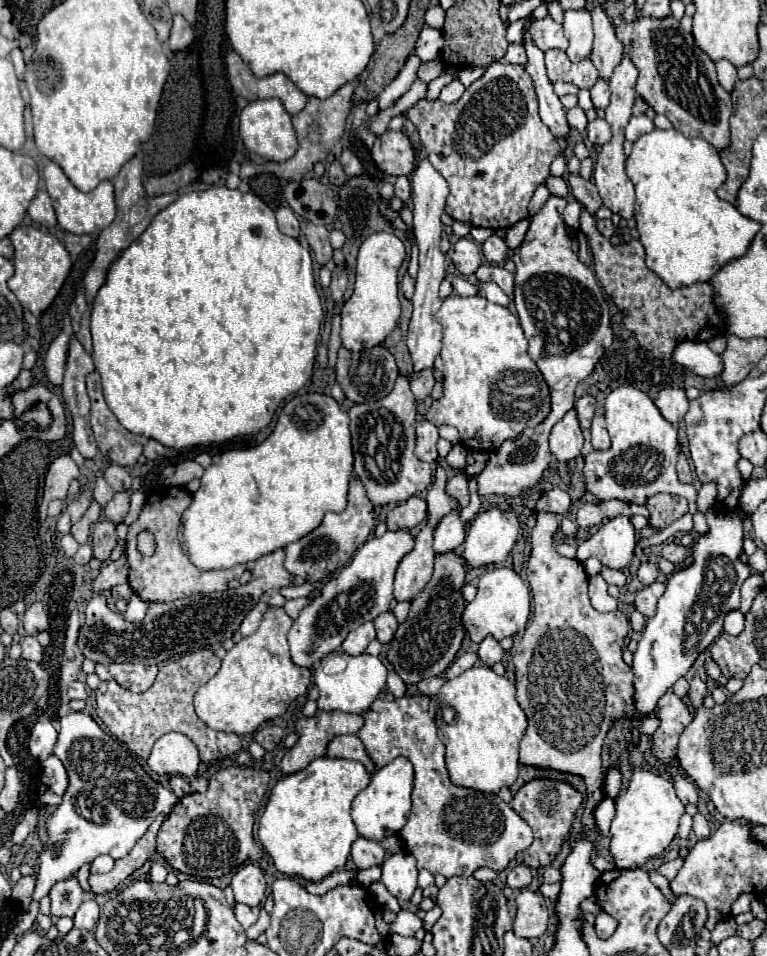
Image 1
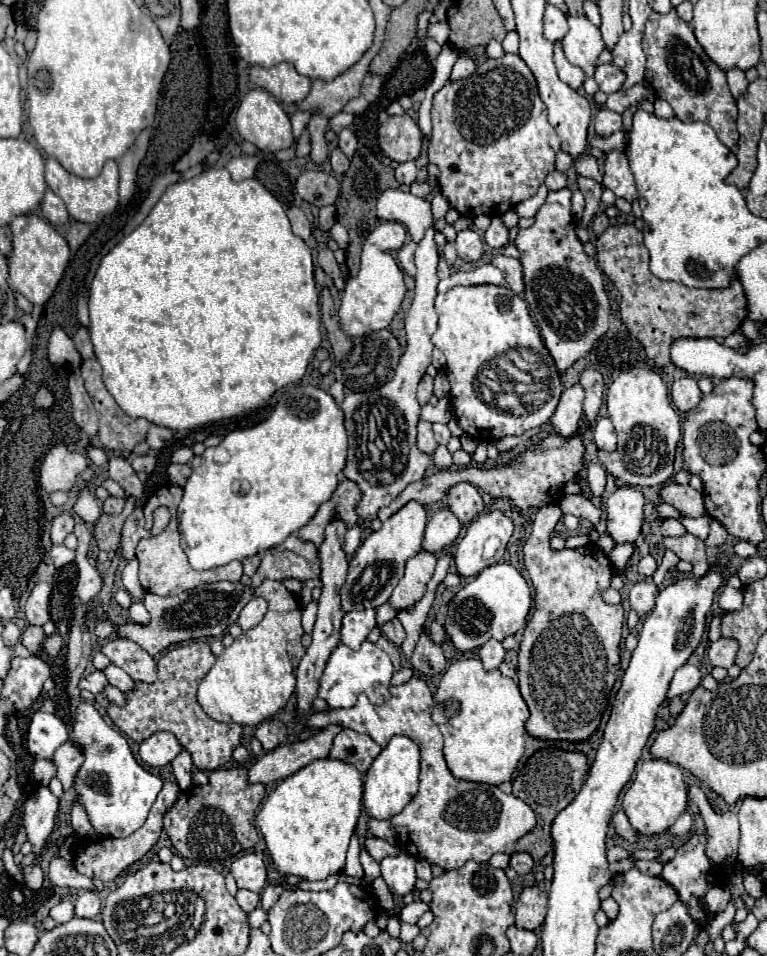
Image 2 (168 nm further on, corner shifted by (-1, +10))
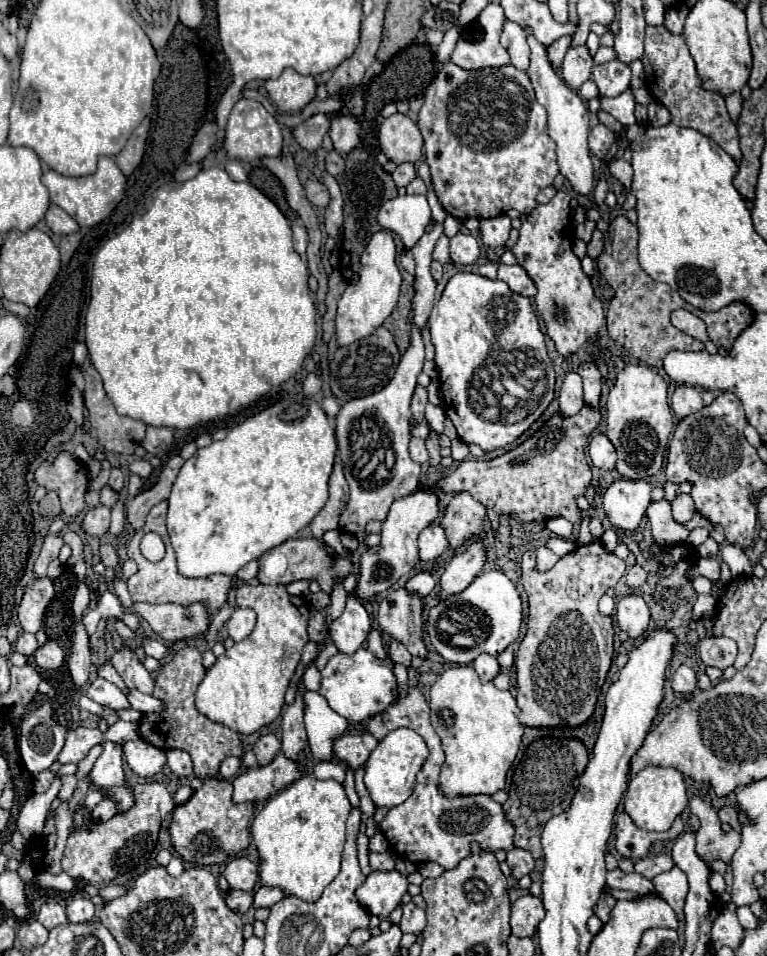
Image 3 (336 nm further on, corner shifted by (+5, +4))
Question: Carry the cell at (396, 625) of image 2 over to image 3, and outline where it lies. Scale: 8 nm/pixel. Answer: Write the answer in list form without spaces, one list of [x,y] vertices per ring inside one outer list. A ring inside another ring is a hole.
[[[392,641],[390,643],[390,647],[388,647],[388,653],[390,653],[390,659],[394,661],[394,663],[402,663],[402,665],[406,665],[406,667],[410,667],[410,661],[412,661],[412,655],[408,653],[408,649],[400,643],[400,641]]]

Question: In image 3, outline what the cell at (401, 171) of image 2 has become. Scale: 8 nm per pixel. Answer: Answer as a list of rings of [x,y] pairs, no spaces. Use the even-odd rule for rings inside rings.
[[[402,163],[396,167],[396,171],[392,173],[392,179],[396,183],[396,187],[406,187],[412,179],[416,177],[416,169],[412,163]]]

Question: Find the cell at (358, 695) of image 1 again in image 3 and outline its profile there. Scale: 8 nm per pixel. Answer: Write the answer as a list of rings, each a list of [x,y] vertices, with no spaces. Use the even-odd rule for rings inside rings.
[[[358,649],[352,655],[336,653],[322,671],[320,695],[328,705],[348,721],[362,723],[378,713],[382,713],[392,703],[392,691],[396,687],[394,671],[388,663],[374,657],[368,649]]]

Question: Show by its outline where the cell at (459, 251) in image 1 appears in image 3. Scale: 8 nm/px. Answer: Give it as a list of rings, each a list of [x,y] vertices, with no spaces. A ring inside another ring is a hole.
[[[458,233],[454,239],[450,239],[450,257],[456,265],[472,265],[480,257],[478,241],[472,235]]]

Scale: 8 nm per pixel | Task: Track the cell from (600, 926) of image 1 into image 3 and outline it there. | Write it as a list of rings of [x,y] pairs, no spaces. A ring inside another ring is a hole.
[[[606,893],[600,895],[600,899],[598,899],[596,907],[594,907],[594,913],[598,915],[598,919],[600,919],[602,923],[606,923],[606,921],[610,919],[610,911],[612,911],[614,903],[616,903],[616,899],[614,899],[612,895],[606,895]]]

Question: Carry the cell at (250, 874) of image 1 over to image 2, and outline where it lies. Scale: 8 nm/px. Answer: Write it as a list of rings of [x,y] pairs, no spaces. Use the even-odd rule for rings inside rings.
[[[246,853],[238,857],[232,863],[230,873],[234,875],[238,887],[250,889],[254,893],[260,893],[267,883],[267,868],[264,861],[254,853]]]

